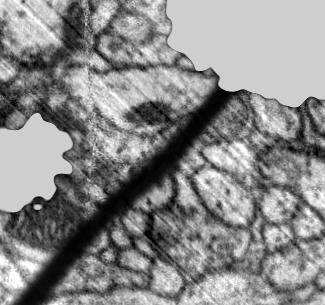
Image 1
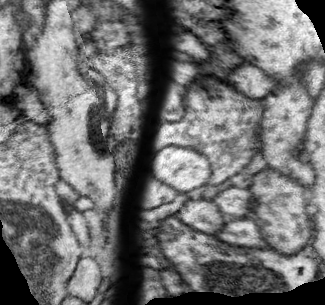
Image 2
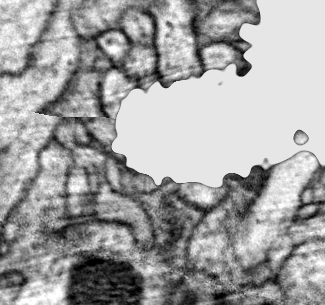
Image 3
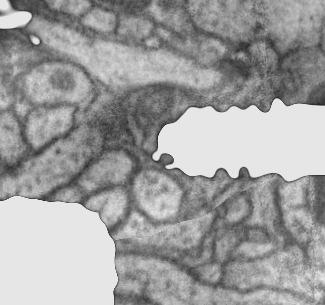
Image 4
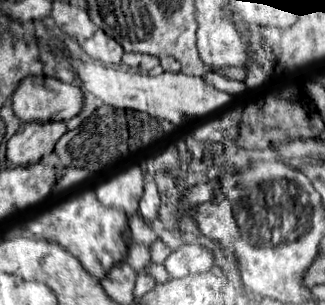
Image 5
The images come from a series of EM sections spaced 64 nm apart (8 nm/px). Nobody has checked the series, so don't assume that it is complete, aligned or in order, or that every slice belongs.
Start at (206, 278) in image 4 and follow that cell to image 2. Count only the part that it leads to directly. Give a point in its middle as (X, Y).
(186, 43)

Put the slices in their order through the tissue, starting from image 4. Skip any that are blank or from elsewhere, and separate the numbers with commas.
4, 3, 5, 1, 2

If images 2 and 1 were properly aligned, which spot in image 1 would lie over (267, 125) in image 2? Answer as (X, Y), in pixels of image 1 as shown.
(215, 287)

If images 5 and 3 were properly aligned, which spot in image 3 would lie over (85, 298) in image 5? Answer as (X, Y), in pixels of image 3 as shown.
(22, 96)

